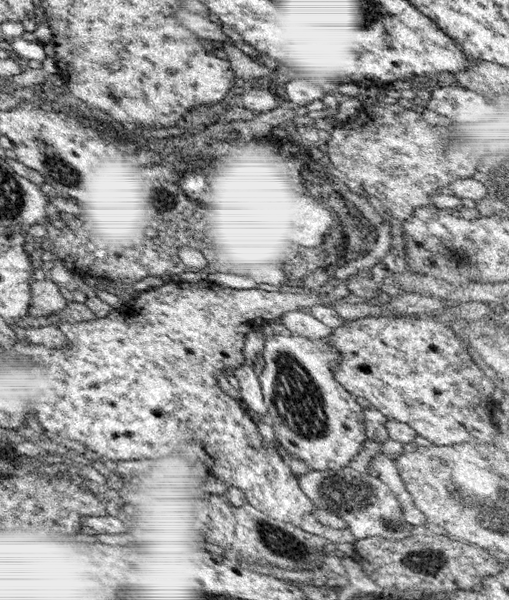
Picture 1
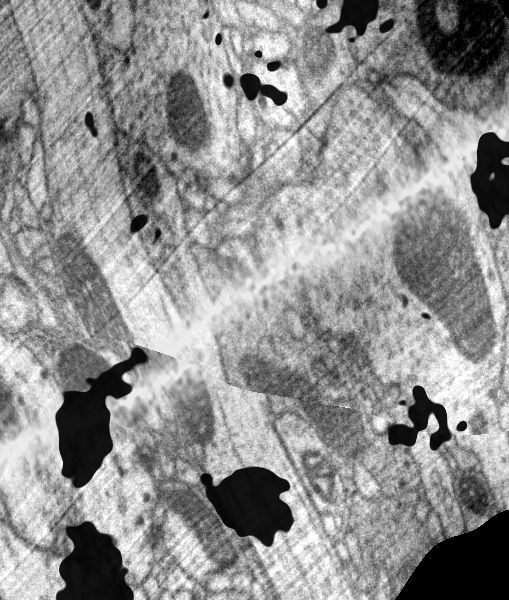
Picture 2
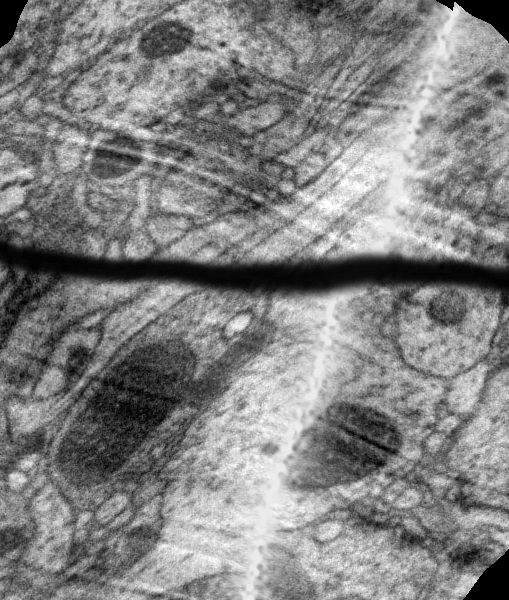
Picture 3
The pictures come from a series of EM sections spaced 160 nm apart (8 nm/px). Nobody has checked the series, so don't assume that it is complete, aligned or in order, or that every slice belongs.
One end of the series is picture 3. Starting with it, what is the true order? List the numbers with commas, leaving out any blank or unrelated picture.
3, 2, 1

